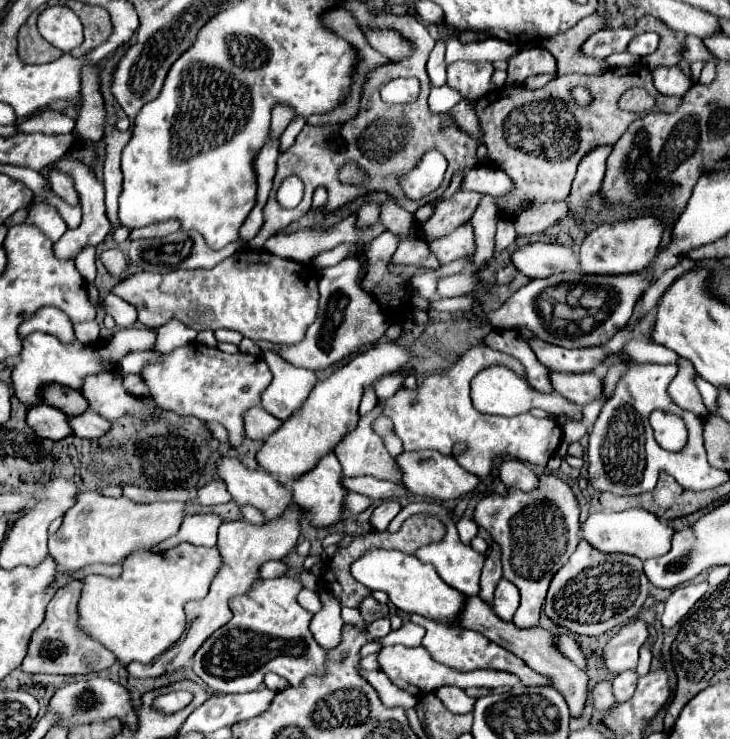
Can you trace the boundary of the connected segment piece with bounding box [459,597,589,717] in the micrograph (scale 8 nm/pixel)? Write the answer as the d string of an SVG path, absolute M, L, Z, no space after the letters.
M469 597L469 603L465 605L465 615L461 615L461 623L459 625L465 627L465 629L473 629L473 631L483 633L487 639L493 639L495 643L499 643L507 651L519 655L535 671L543 671L543 675L549 675L553 679L553 687L557 691L561 691L561 695L565 697L571 715L573 717L581 717L583 715L583 707L585 707L587 697L589 697L589 685L587 685L589 677L587 677L585 671L581 671L575 663L569 663L569 659L565 659L557 651L557 647L553 643L553 635L549 631L541 629L539 625L529 627L529 629L521 629L513 621L503 621L501 617L497 617L493 613L489 603L485 603L481 597Z

